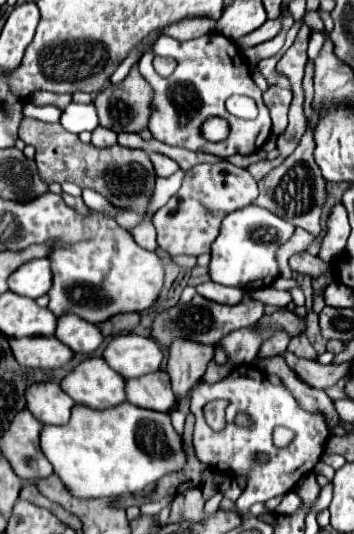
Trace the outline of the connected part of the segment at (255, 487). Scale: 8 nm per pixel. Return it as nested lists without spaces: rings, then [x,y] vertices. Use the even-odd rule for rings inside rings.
[[[237,365],[229,377],[209,385],[207,381],[199,381],[191,389],[191,413],[195,415],[195,451],[197,457],[219,471],[225,471],[229,475],[241,475],[247,473],[247,487],[243,489],[241,497],[237,499],[237,509],[247,511],[253,503],[259,501],[269,501],[271,497],[285,495],[289,493],[301,475],[307,475],[307,471],[313,471],[315,461],[320,459],[324,452],[327,439],[329,439],[329,427],[325,421],[325,415],[315,411],[305,411],[291,391],[281,383],[273,385],[265,373],[253,365]],[[215,399],[227,399],[227,427],[223,431],[213,431],[205,421],[203,421],[203,405]],[[247,411],[253,417],[253,429],[241,429],[233,423],[235,413]],[[277,425],[283,425],[295,433],[291,445],[287,447],[275,447],[273,443],[273,429]],[[257,453],[267,453],[269,463],[259,465],[255,463]]]

